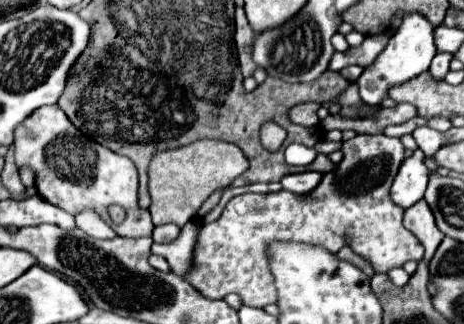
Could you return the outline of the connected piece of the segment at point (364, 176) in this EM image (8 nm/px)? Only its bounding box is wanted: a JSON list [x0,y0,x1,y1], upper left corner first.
[185,135,423,307]

